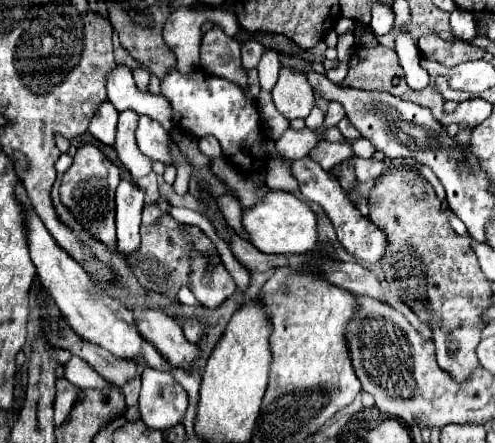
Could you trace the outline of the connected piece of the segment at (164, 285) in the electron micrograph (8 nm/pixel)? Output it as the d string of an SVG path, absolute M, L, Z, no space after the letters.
M146 205L142 211L142 227L140 227L140 251L136 251L136 255L128 255L128 267L134 273L134 277L138 279L138 283L150 291L156 293L166 293L172 299L176 299L176 293L180 287L188 285L188 273L190 273L190 261L188 261L188 249L190 245L196 247L196 251L206 253L210 257L218 255L216 247L212 245L212 241L198 229L198 227L190 227L188 237L182 239L180 233L180 223L174 219L168 219L160 213L158 207Z

